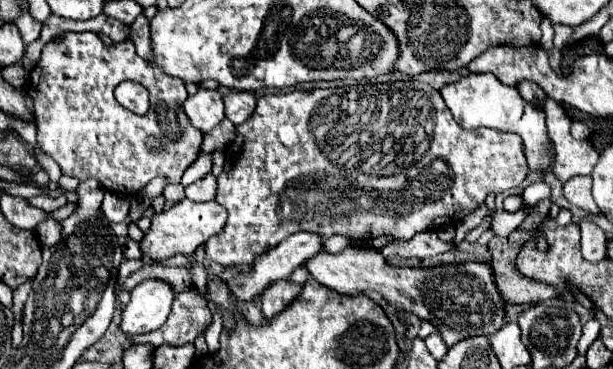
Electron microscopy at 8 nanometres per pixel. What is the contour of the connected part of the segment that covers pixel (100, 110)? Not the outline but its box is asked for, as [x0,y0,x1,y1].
[24,33,202,197]

